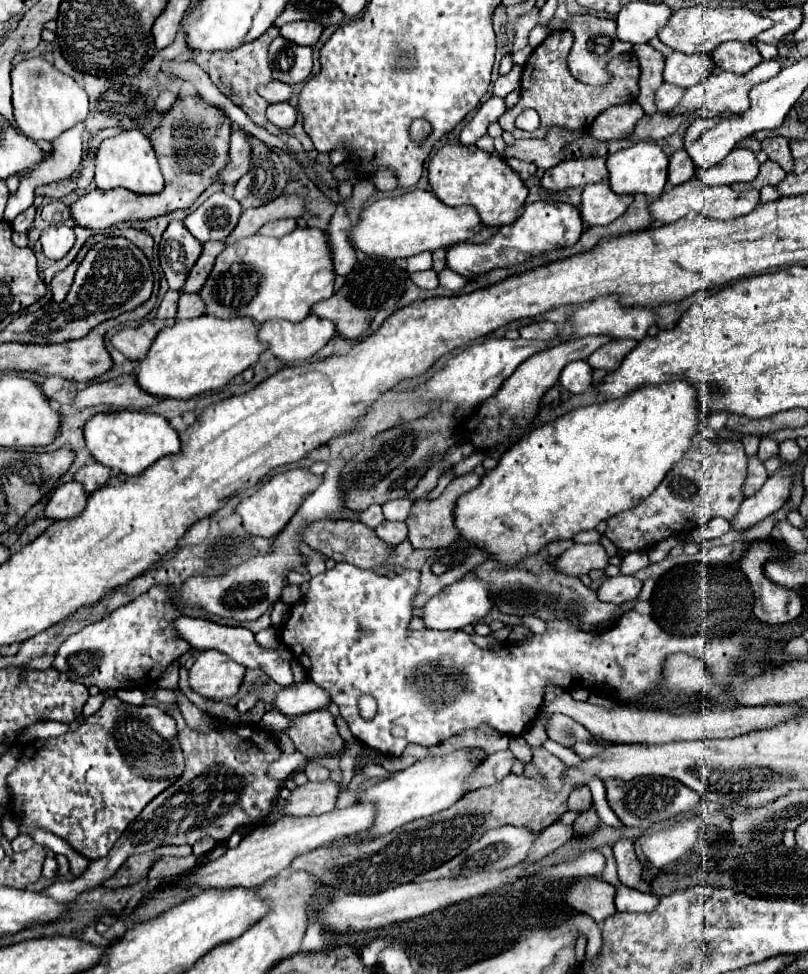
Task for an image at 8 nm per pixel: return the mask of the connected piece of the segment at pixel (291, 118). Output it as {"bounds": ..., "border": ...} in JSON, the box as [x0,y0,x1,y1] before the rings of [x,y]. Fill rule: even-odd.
{"bounds":[266,103,298,129],"border":[[[276,103],[276,105],[270,105],[266,111],[268,121],[280,129],[290,129],[296,123],[296,115],[298,113],[290,103]]]}

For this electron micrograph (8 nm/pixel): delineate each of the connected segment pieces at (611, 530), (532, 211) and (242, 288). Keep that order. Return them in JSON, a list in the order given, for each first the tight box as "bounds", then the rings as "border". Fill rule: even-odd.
[{"bounds":[606,437,748,551],"border":[[[696,437],[694,447],[666,473],[664,481],[650,497],[646,497],[638,507],[608,519],[606,537],[622,551],[644,551],[646,545],[654,545],[668,535],[682,531],[684,521],[702,521],[702,525],[712,517],[724,517],[730,521],[742,503],[740,487],[746,477],[746,465],[748,457],[742,441],[712,443],[704,437]]]},{"bounds":[446,201,584,279],"border":[[[536,201],[524,207],[524,213],[518,217],[516,223],[500,227],[496,235],[492,235],[484,243],[458,243],[458,247],[450,247],[446,253],[446,265],[454,271],[464,275],[466,279],[472,279],[480,273],[488,273],[498,267],[512,267],[522,265],[532,257],[538,257],[546,251],[558,249],[558,247],[572,247],[584,231],[584,223],[580,219],[578,207],[572,207],[568,203],[546,203]]]},{"bounds":[198,227,334,325],"border":[[[296,227],[296,231],[280,239],[252,235],[224,247],[198,295],[206,305],[204,315],[218,319],[248,317],[256,325],[270,319],[298,323],[308,317],[314,303],[332,297],[334,277],[326,233],[322,229]]]}]

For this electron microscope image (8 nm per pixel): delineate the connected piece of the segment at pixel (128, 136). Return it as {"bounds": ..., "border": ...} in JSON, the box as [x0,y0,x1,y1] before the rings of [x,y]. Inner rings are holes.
{"bounds":[94,129,164,195],"border":[[[138,129],[118,133],[100,143],[98,153],[96,153],[94,181],[100,189],[124,187],[138,195],[158,195],[164,189],[164,177],[158,167],[158,159],[150,145],[150,139],[146,139]]]}

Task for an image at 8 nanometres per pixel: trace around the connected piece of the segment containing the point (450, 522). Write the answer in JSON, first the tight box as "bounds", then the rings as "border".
{"bounds":[406,473,480,549],"border":[[[468,473],[464,477],[452,479],[450,485],[444,489],[444,493],[438,499],[434,499],[434,501],[414,501],[410,517],[406,519],[408,541],[412,543],[412,547],[414,549],[438,549],[438,547],[448,547],[450,543],[454,543],[460,537],[460,531],[454,525],[456,501],[458,501],[460,495],[472,491],[478,485],[480,485],[480,477],[476,473]]]}

